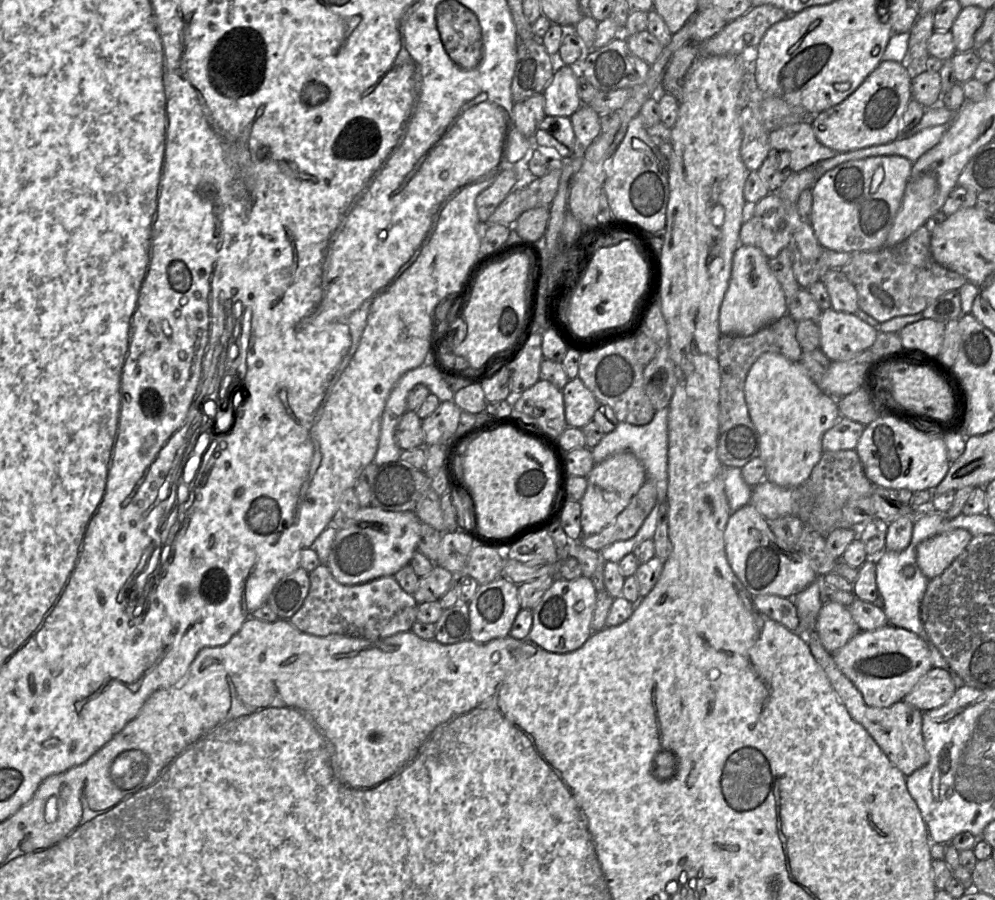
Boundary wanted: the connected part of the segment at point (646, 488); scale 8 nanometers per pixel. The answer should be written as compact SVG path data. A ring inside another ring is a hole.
M647 478L624 510L599 533L583 536L581 529L581 543L589 549L600 551L616 541L632 538L652 511L656 501L655 481Z

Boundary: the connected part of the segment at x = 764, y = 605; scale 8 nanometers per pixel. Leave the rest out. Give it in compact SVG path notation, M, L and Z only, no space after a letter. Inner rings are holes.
M778 595L754 596L755 607L793 632L800 632L800 620L792 598Z

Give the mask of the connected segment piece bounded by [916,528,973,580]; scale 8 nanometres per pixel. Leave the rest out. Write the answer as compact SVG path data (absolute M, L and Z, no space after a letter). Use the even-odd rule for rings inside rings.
M957 528L924 540L917 546L917 565L929 579L941 575L961 554L973 536Z

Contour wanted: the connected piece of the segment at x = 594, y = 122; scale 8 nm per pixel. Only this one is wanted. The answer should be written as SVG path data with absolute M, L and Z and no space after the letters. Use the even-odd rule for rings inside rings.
M582 105L570 121L575 135L573 157L583 158L587 148L601 134L599 115L589 105Z

